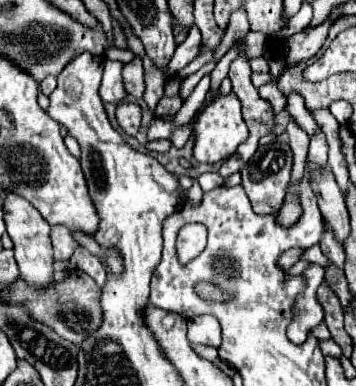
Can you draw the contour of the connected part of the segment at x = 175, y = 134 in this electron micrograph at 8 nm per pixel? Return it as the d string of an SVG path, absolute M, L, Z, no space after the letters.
M200 110L196 112L196 116L192 118L192 122L190 124L186 124L186 126L178 126L178 128L174 128L172 130L172 136L168 138L176 148L182 148L184 144L186 144L186 140L192 136L192 130L194 130L194 122L196 122L196 118L198 118L198 114L200 114Z

